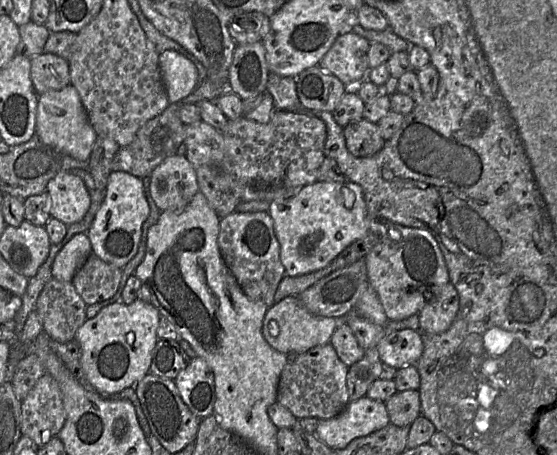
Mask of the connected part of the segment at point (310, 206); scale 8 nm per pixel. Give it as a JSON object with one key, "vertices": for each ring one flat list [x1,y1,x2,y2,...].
{"vertices":[[316,181,314,183,305,185,299,188,294,193,285,193,280,197,274,198,270,201,268,213,273,219,273,227,276,238,280,245,280,261,285,268,285,275,299,276,310,272,320,270,335,259,347,246,354,241,362,238,367,232,370,232,370,220,367,212,366,202,364,200,362,187,354,182,324,182]]}

